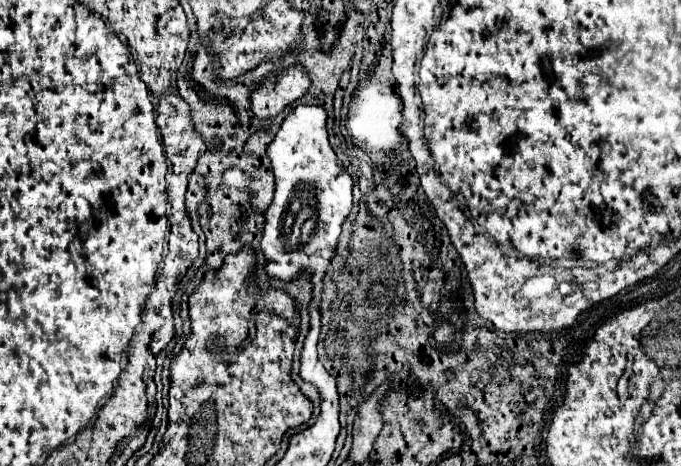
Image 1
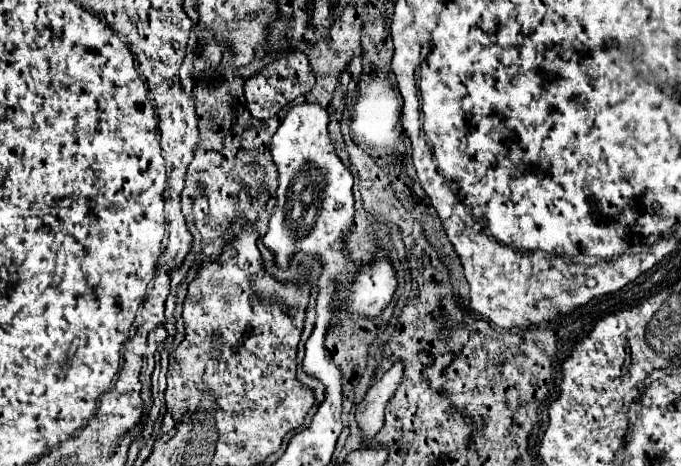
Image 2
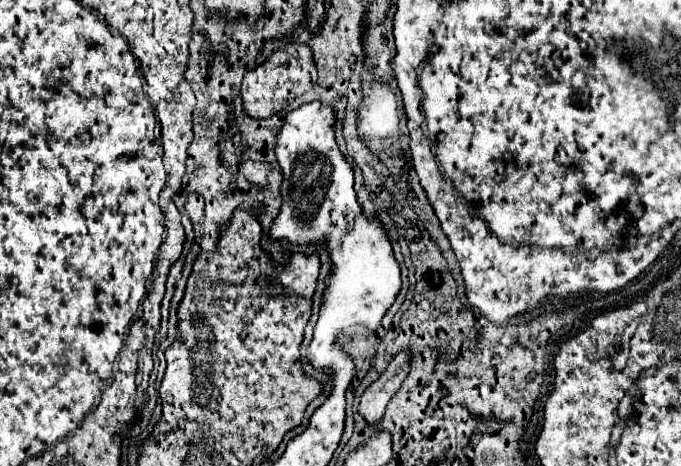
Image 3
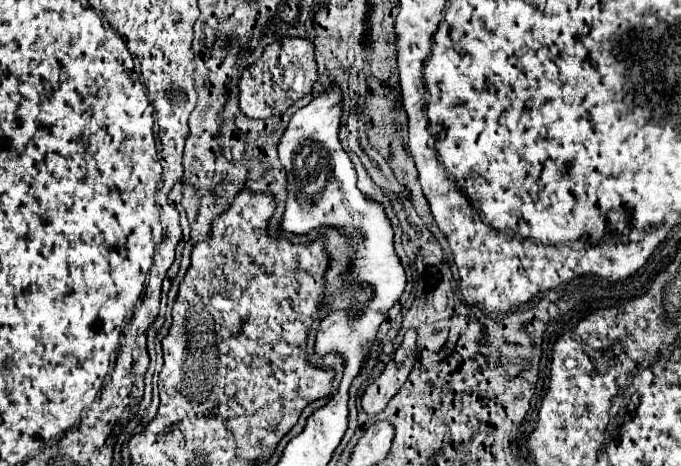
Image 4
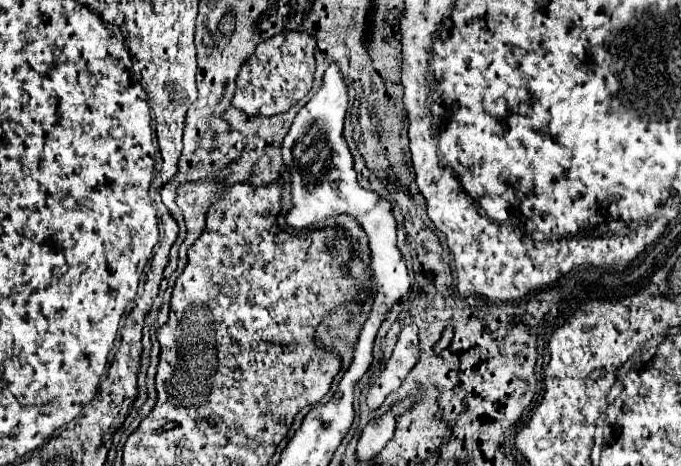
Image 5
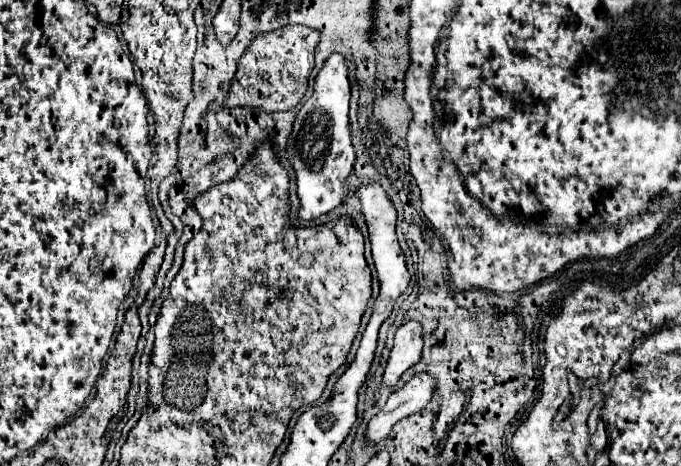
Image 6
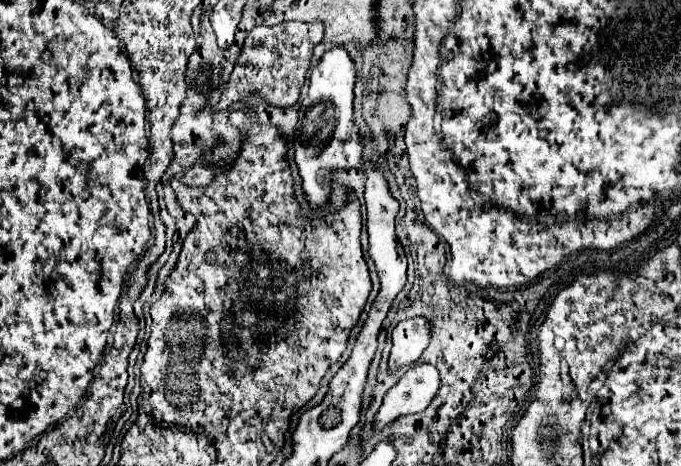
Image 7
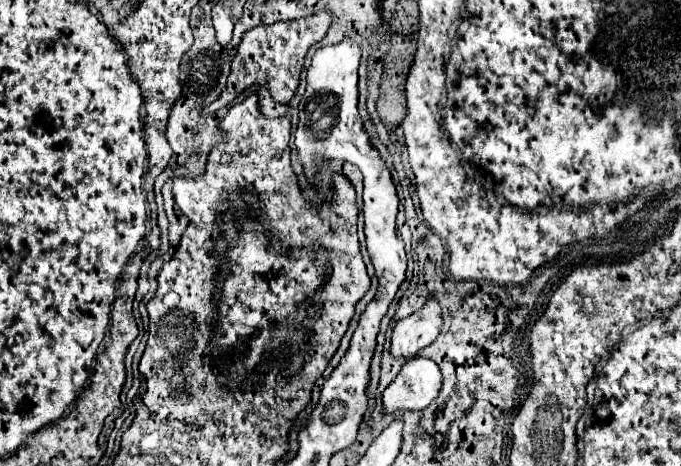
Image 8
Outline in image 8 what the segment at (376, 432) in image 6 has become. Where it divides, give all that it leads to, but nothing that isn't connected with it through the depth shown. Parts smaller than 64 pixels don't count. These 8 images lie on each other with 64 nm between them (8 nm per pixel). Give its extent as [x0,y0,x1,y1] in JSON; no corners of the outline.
[384,356,442,412]

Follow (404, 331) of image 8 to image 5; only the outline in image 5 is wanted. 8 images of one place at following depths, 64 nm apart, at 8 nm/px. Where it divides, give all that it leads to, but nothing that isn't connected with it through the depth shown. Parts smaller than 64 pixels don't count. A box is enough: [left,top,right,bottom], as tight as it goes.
[366,324,420,410]

